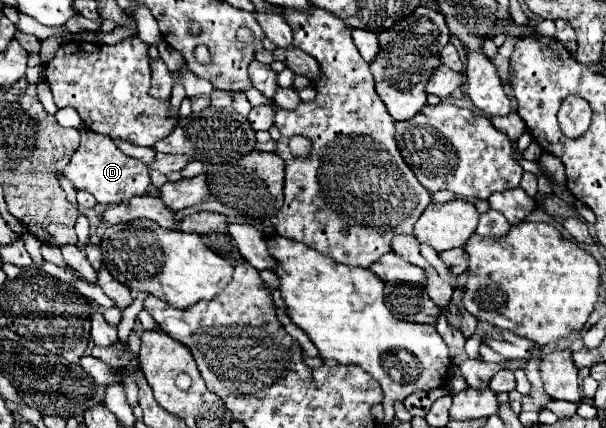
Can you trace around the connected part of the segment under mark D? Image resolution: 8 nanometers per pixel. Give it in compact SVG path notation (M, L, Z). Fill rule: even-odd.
M82 130L80 148L72 156L70 164L62 172L56 172L56 176L64 176L66 180L70 180L76 190L90 192L104 206L126 202L132 196L142 196L150 188L150 174L144 162L126 156L110 138L98 136L90 130Z

